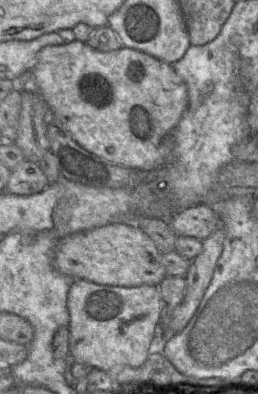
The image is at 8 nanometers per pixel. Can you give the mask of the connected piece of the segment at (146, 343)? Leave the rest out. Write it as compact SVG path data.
M73 279L68 293L67 307L70 314L70 357L74 361L101 369L111 375L113 370L125 366L142 366L149 353L158 344L158 324L161 313L161 295L158 286L110 286L86 279Z

